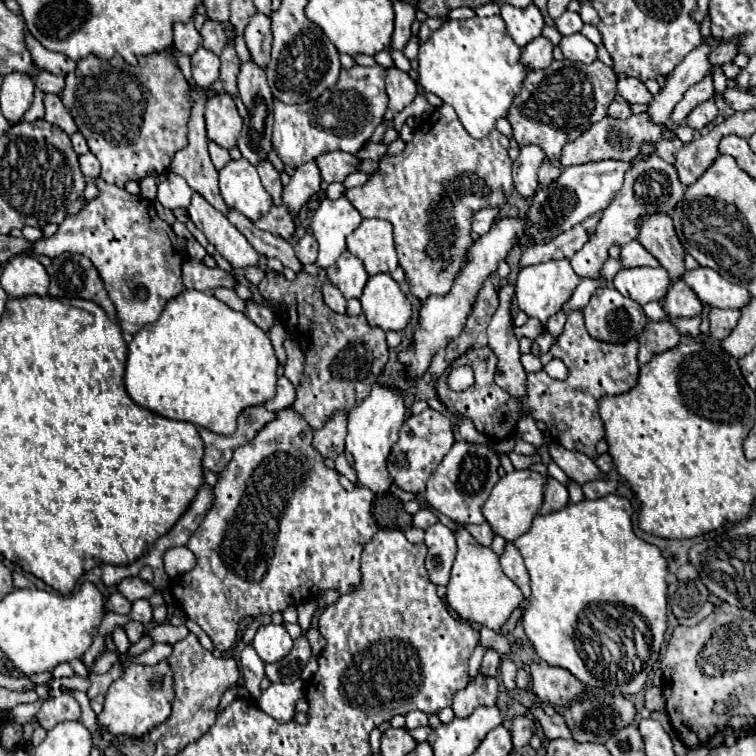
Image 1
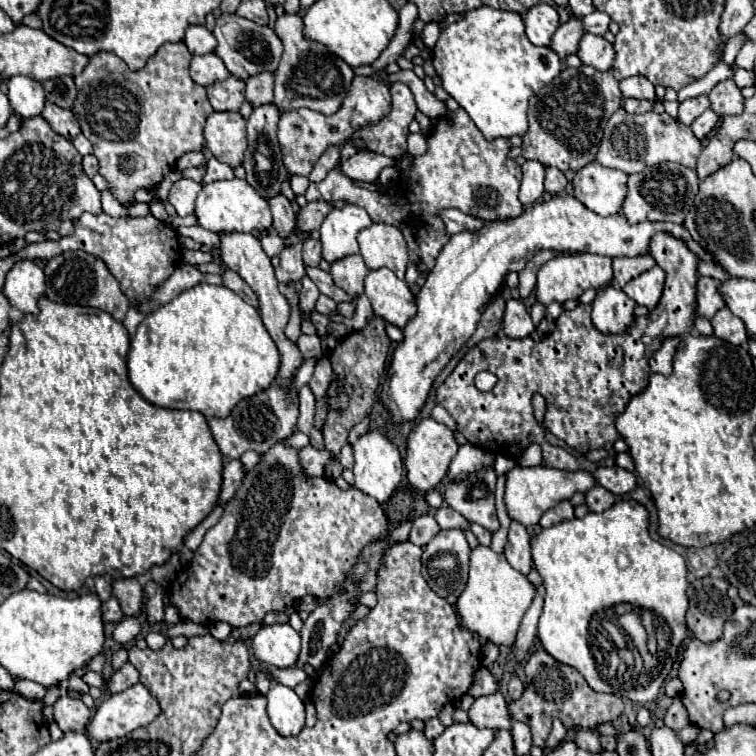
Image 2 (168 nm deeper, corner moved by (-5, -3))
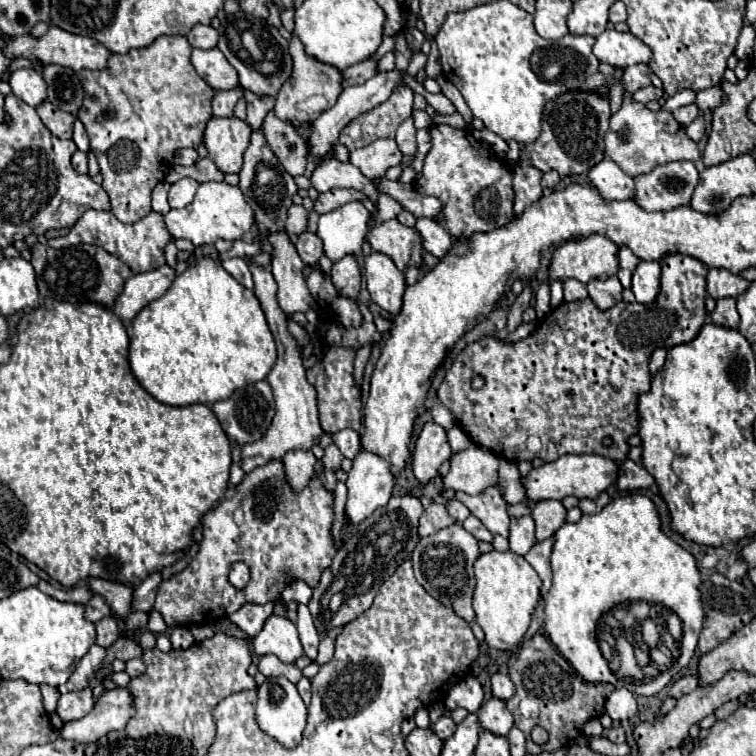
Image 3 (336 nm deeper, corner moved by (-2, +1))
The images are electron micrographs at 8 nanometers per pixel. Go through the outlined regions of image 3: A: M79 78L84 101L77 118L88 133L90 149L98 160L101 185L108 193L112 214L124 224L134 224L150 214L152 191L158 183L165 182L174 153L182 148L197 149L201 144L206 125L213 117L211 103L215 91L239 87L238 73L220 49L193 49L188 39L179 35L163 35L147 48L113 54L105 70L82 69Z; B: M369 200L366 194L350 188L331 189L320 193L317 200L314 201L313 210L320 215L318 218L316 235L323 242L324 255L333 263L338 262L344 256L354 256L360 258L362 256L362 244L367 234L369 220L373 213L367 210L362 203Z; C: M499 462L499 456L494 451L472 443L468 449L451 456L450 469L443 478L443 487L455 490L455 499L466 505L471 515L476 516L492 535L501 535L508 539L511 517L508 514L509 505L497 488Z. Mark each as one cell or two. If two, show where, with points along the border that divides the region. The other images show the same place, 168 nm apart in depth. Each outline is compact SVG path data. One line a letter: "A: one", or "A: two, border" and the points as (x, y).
A: two, border (193, 49), (190, 55), (193, 68), (215, 90)
B: two, border (362, 201), (348, 201), (335, 209), (319, 214)
C: two, border (496, 487), (486, 487), (475, 494), (460, 490), (456, 491)

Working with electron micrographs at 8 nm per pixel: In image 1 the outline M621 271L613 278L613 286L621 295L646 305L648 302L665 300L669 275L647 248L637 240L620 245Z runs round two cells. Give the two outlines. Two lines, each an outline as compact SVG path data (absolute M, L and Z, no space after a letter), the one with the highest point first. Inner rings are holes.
M637 240L620 245L621 269L633 269L633 267L658 267L660 263L648 252L647 248Z
M644 266L621 269L614 276L612 285L621 295L630 297L643 306L652 301L663 302L671 282L663 267Z

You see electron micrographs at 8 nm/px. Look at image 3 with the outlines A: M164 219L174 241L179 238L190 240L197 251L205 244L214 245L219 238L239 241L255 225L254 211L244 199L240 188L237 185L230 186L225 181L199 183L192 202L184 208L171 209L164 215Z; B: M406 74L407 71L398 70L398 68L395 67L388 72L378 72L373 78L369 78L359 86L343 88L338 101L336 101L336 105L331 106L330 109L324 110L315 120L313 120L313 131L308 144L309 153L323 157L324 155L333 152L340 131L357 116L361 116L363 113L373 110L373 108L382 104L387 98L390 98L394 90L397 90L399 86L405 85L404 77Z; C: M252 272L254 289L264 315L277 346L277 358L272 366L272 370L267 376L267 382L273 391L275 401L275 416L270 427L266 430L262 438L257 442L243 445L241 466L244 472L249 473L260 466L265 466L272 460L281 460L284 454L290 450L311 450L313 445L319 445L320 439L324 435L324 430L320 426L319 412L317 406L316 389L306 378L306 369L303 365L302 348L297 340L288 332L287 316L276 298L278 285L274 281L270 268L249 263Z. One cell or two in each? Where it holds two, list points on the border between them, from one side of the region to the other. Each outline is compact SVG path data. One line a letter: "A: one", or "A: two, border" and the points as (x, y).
A: one
B: one
C: one

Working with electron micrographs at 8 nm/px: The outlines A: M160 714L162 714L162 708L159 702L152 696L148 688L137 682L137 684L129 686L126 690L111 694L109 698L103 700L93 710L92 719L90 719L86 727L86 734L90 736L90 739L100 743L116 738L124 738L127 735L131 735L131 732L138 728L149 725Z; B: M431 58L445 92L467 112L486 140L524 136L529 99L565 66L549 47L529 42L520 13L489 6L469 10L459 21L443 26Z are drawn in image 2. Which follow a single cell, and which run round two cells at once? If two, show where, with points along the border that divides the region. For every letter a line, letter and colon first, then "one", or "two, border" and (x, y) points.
A: one
B: one

